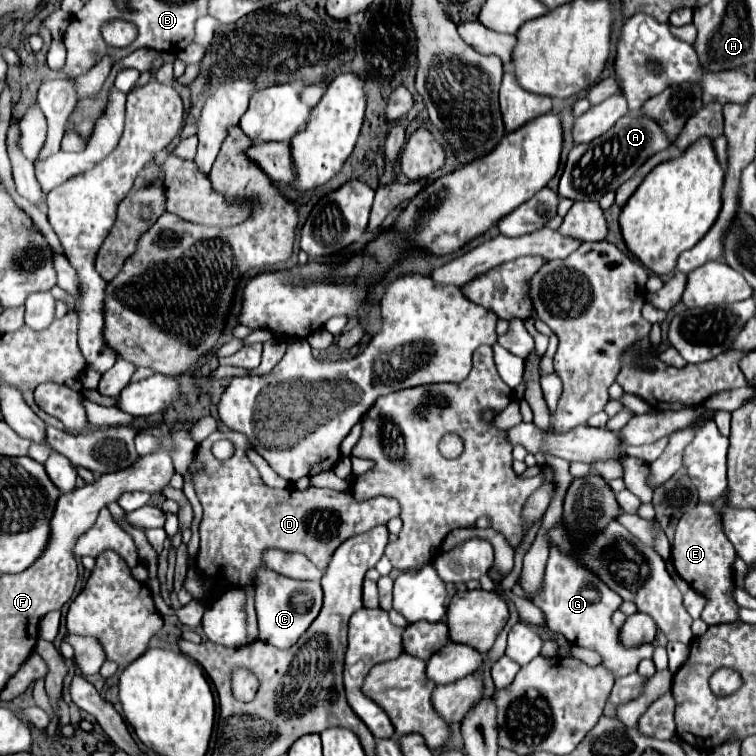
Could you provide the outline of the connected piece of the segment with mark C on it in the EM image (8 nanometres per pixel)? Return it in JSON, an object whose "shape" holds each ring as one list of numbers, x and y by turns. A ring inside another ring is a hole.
{"shape":[[257,569,255,577,255,611,259,619,259,639,279,649,289,649,307,631,313,619,319,615,323,603,323,591,317,581,297,581,283,575,275,575,269,569]]}

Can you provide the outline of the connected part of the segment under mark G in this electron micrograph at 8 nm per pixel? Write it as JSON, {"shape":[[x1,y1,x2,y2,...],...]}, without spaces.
{"shape":[[551,547,551,555,545,569,543,591,535,595,533,603,543,611,545,625,569,639,569,643,593,649,601,655,601,665,607,667,615,679,637,671,641,659,653,655,653,645,641,645,635,649,625,649,619,643,619,629,611,625,611,615,619,609,623,599,615,591,611,591,601,579,595,579,587,567,577,563,573,557,563,555,559,547]]}

